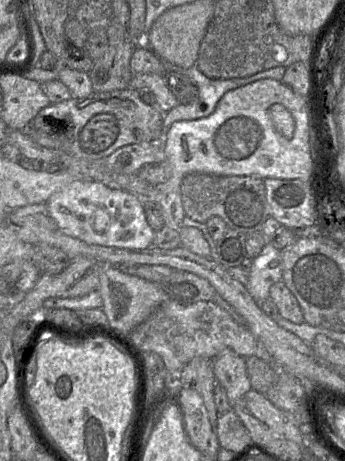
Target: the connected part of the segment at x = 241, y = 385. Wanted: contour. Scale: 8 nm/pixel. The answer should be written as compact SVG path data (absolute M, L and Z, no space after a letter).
M224 352L213 360L213 370L216 382L224 387L233 409L233 404L252 389L245 358Z

